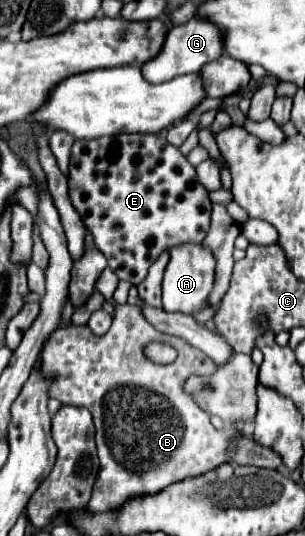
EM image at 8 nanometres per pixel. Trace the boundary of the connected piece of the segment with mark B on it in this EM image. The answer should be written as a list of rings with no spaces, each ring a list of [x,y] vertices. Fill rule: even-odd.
[[[105,269],[97,279],[97,291],[115,309],[113,325],[105,335],[97,337],[87,327],[69,323],[51,333],[41,353],[43,369],[57,375],[57,381],[49,389],[51,397],[59,399],[63,405],[89,409],[97,429],[95,441],[101,471],[85,511],[107,513],[121,509],[131,497],[159,493],[177,481],[185,481],[185,477],[199,477],[199,473],[207,473],[225,461],[279,469],[281,457],[257,445],[252,436],[235,430],[219,431],[209,423],[209,415],[183,391],[183,383],[189,375],[213,375],[217,365],[213,365],[205,353],[181,341],[181,337],[169,337],[157,331],[145,321],[141,309],[129,303],[119,305],[113,299],[117,283],[119,279],[111,269]],[[155,339],[171,339],[171,347],[177,349],[179,357],[169,365],[149,361],[145,357],[145,345]],[[232,438],[238,441],[237,453],[227,453]]]

